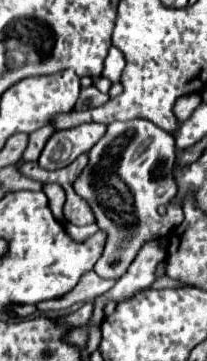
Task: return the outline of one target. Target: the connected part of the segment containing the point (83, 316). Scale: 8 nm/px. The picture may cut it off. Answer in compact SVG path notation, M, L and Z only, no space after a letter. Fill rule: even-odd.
M85 303L79 311L67 315L65 321L67 321L69 325L73 325L73 327L83 327L83 325L91 319L91 313L93 313L93 305L91 305L91 303Z

